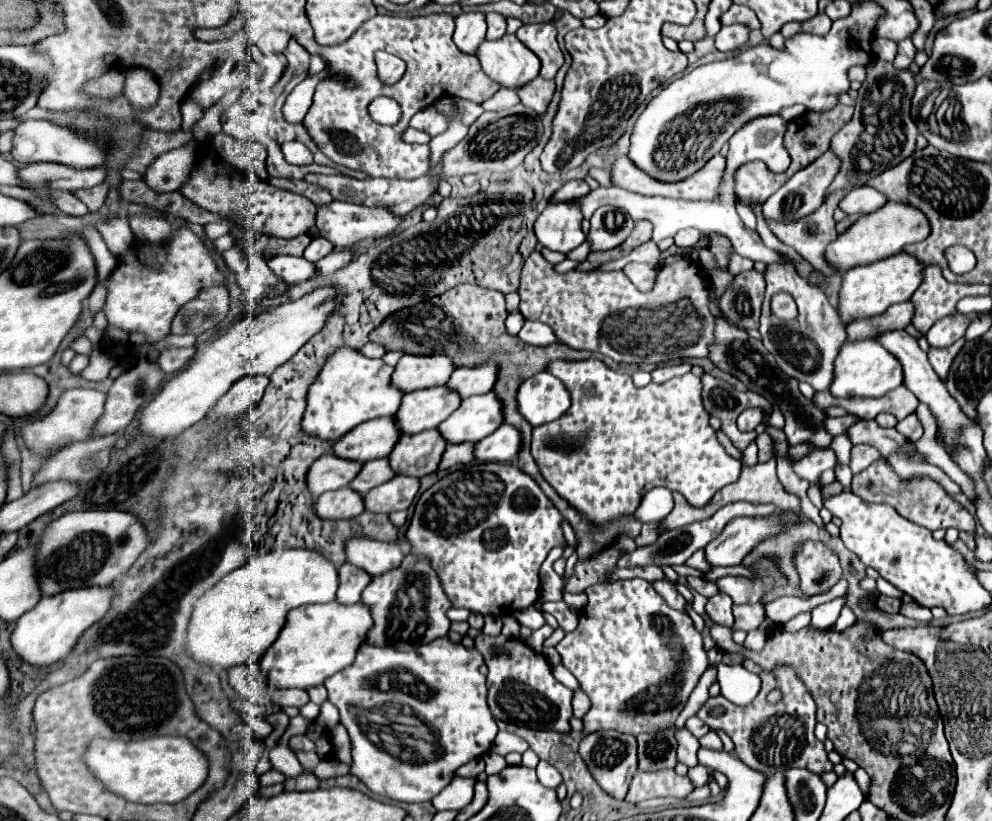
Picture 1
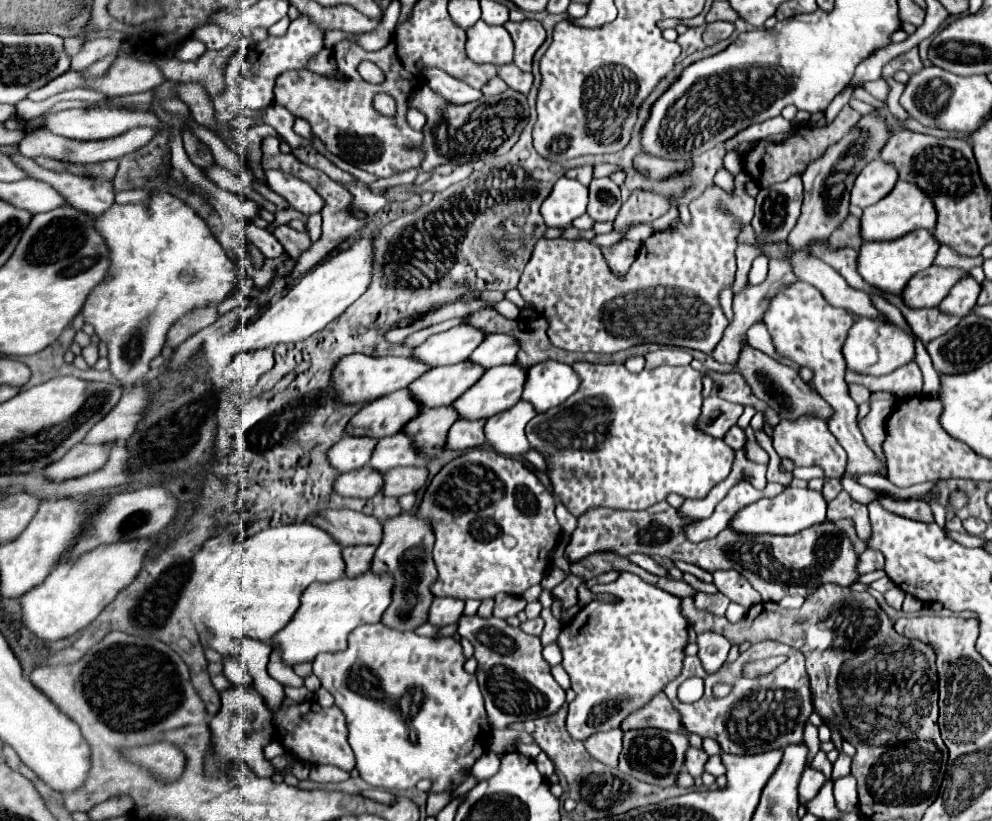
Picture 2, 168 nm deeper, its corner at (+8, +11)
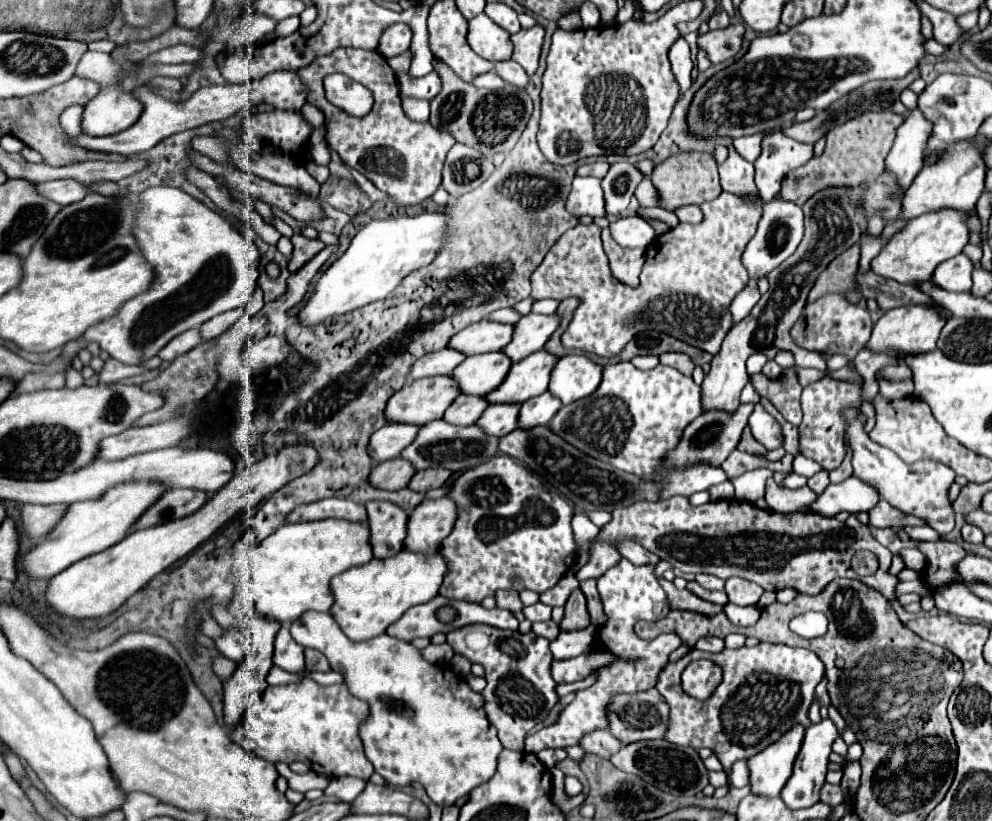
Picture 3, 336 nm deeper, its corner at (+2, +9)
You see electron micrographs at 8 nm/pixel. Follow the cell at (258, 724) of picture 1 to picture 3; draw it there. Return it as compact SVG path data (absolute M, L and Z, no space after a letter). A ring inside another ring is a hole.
M219 655L213 660L212 669L214 673L223 681L226 678L229 678L237 665L233 661L229 660L223 655Z

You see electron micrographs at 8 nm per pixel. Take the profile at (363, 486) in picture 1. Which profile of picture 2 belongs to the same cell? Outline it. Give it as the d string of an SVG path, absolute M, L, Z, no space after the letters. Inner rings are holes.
M398 432L394 436L380 438L376 442L376 452L372 452L368 464L376 472L386 472L396 466L426 466L428 460L414 452L412 442L406 434Z

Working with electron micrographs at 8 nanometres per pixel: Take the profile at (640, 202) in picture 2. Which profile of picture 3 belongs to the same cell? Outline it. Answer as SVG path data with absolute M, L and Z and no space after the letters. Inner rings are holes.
M678 152L660 162L652 172L652 184L656 186L666 210L676 210L686 204L702 204L718 198L722 192L718 164L710 152Z

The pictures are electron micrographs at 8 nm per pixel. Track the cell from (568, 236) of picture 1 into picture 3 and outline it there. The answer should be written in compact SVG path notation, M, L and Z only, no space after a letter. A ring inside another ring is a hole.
M588 176L588 178L574 178L572 192L568 196L566 208L576 216L606 216L606 204L604 204L604 192L600 186L600 178Z

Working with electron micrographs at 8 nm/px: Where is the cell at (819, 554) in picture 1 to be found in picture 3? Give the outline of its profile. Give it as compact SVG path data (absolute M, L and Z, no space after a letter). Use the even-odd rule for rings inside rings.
M672 496L660 502L638 502L628 508L612 512L612 522L606 524L598 542L590 548L592 556L586 566L576 572L580 582L600 578L620 554L610 542L630 538L642 544L646 550L658 554L658 558L670 562L674 570L686 574L712 574L716 578L740 576L744 580L760 584L764 590L794 588L804 594L818 594L834 578L858 578L864 584L882 592L888 600L896 598L898 580L888 572L892 552L874 540L868 526L862 526L856 516L848 516L846 522L834 518L822 518L818 514L802 512L766 512L750 502L716 500L702 506L692 506L688 498ZM858 550L870 550L878 556L880 568L872 576L858 576L850 568L850 558Z

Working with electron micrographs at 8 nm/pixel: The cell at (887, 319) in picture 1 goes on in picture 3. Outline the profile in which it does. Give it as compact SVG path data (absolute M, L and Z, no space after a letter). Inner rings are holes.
M958 254L938 266L932 280L938 282L940 288L950 292L968 292L972 286L972 270L974 262L966 254Z

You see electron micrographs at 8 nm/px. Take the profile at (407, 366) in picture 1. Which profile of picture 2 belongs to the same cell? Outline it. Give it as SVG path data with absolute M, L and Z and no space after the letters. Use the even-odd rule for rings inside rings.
M456 326L440 334L432 334L426 342L414 348L412 356L428 366L450 366L464 362L474 348L484 340L484 332L474 326Z

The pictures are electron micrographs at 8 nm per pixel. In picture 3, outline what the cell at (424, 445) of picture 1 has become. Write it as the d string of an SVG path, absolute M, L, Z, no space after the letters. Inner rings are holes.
M460 394L452 406L446 410L444 420L456 426L470 426L476 424L478 418L482 416L482 412L488 408L488 402L484 396L468 396L468 394Z

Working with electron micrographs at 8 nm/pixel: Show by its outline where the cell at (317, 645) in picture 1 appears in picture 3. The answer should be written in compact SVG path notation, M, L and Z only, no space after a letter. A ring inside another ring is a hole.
M402 548L390 558L374 558L368 564L354 566L332 578L336 602L330 614L336 618L336 622L342 626L342 632L350 640L360 642L374 638L386 632L386 628L394 624L408 608L434 598L446 574L448 564L440 550L434 554L418 554Z

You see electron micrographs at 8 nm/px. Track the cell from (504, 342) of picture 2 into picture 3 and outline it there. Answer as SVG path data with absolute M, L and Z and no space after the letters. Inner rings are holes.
M526 314L514 330L514 338L510 346L504 348L504 354L512 358L512 362L518 362L526 358L526 354L532 354L548 342L548 338L558 330L560 318L558 314L552 316L542 316L542 314Z

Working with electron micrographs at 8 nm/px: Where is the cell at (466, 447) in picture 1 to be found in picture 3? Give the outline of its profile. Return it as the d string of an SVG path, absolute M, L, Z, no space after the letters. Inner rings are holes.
M490 404L482 418L478 420L478 426L492 436L506 436L518 426L518 406L522 404Z

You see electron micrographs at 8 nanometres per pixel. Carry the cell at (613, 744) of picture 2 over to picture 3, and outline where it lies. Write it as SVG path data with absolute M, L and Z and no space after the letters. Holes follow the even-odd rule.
M594 730L582 738L580 746L588 754L596 754L600 758L612 758L622 748L622 742L618 742L608 730Z

